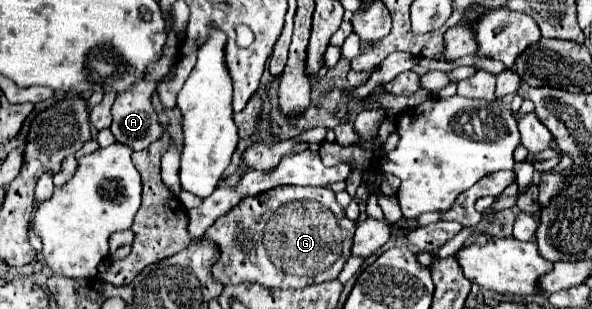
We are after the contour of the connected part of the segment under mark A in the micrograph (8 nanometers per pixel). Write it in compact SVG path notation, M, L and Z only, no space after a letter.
M171 28L169 35L167 35L167 43L163 47L163 55L151 63L147 69L145 69L145 77L135 81L129 89L125 89L123 93L117 95L115 103L113 103L113 123L111 123L111 131L115 135L115 139L119 143L125 143L125 145L131 145L135 151L141 151L145 149L149 143L153 143L153 139L159 139L161 137L161 125L157 121L157 113L151 105L151 95L155 91L155 87L159 85L159 81L171 71L171 65L175 61L175 51L179 47L179 37L175 37L175 33Z

